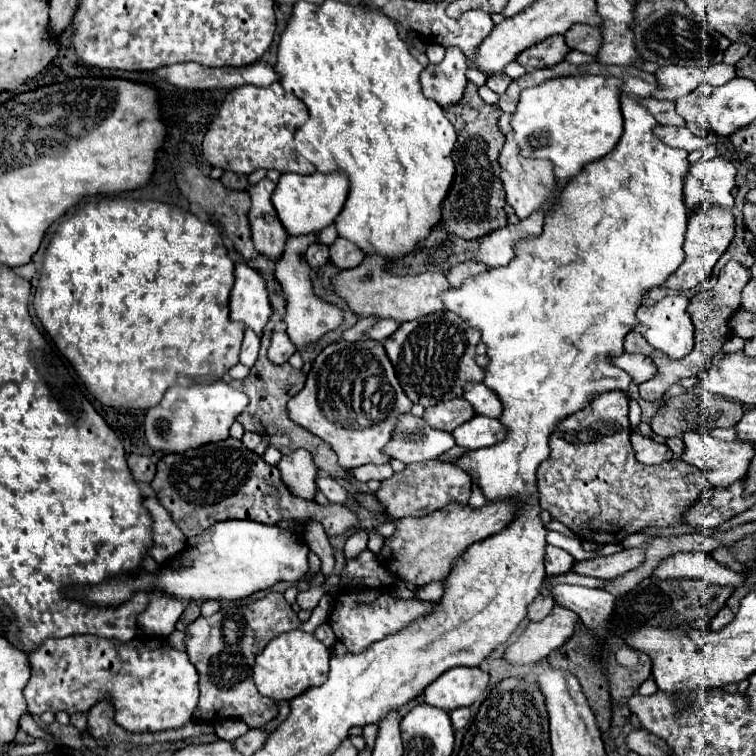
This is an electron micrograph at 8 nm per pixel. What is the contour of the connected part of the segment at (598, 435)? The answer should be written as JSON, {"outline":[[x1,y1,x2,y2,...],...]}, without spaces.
{"outline":[[623,391,601,393,599,397,593,399,591,405,587,405,585,409,569,415,567,419,563,419,557,425,557,429,549,437,551,455,537,469,537,491,539,491,539,505,541,505,541,509,549,511,553,519,565,523,569,529,573,529,585,541,595,541,595,543,621,543,627,537,627,533,637,533,643,527,673,527,673,525,681,525,681,523,685,523,685,509,689,509,689,505,695,505,699,501,699,495,705,489,711,487,709,481,703,477,703,473,699,469,693,469,693,465,689,465,685,461,671,459,667,463,659,463,659,465,653,465,653,467,647,467,647,465,637,463,635,453,633,453,633,447,631,447,631,441,629,441,629,435,631,433,629,433,629,417,627,415,629,415,629,399,627,399,627,395]]}

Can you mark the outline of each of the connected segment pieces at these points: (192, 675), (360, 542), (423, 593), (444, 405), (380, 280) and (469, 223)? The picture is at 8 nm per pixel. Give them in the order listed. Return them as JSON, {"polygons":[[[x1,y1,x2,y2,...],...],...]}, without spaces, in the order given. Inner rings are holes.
{"polygons":[[[71,635,65,639,47,639,41,643,41,647,29,657,31,663,31,679,23,691,27,701,27,711,31,715,41,715,43,711,67,711,69,715,77,711,89,711,91,705,95,705,103,697,111,697,115,705,115,721,135,733,155,733,155,731,167,731,167,729,179,729,183,727,197,707,199,699,199,687,197,687,197,669,189,661,187,653,173,649,167,645,165,639,153,639,151,641,129,641,129,643,117,643,103,637,93,635]],[[363,529,363,531,357,531,357,533,353,533,349,539,347,539,347,543,345,543,345,557,347,559,355,559,359,553,363,553,365,549,367,549,367,531]],[[443,581,439,583,429,583,429,585,425,585,415,597,419,597,419,599,431,599,431,601,439,601,441,597,443,597,443,593,445,593,445,587,443,587]],[[453,399,453,401,441,401,435,407,425,409,423,419,441,431,453,431,465,421,469,421,475,415,475,409,465,399]],[[365,257,365,261,349,271,343,271,337,281,333,281,335,291,339,297,343,297,349,307,361,315,377,315,381,319,391,317,399,323,413,321,417,317,425,317,427,313,439,313,445,309,441,301,441,293,449,291,449,281,443,273,421,273,421,275,405,275,395,277,385,273,381,267,377,267,377,261,373,257]],[[469,81,463,99,445,107,445,115,457,131,457,143,453,149,455,179,441,205,439,227,443,227,447,233,453,233,455,237,471,241,507,225,507,215,503,211,505,189,501,183,501,167,497,161,503,149,503,133,497,127,501,109,497,105,485,103,477,93,477,85]]]}

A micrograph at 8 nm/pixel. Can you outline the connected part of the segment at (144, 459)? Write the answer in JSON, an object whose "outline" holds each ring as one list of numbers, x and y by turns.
{"outline":[[133,453,133,455,129,455,129,467,131,467,131,471,133,471,133,477,135,477,135,481,145,481,145,483,149,483,153,477,155,477,155,463,147,457,147,455,137,455,137,453]]}

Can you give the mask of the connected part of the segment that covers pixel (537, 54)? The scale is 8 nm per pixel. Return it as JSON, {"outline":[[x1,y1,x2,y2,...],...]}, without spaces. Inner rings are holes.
{"outline":[[553,35,529,49,525,49,519,57,517,63,525,67,525,71,535,71,535,69,545,69,561,63,565,55,569,53,569,47,565,45,563,35]]}

